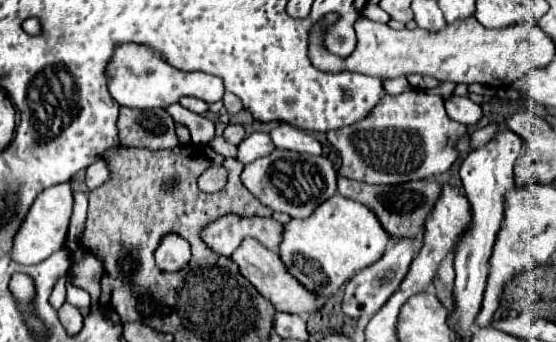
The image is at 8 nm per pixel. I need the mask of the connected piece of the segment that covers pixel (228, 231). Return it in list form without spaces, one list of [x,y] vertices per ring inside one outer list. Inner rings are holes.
[[[235,214],[222,216],[213,223],[206,225],[200,232],[205,245],[219,255],[231,257],[245,237],[253,237],[261,241],[267,249],[277,251],[281,243],[283,225],[271,217],[240,217]]]

